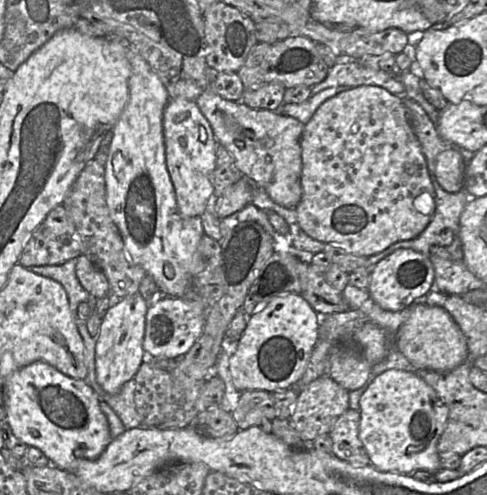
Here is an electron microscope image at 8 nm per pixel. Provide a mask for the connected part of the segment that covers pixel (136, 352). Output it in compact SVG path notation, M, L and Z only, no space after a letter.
M138 292L130 297L121 299L110 307L102 320L100 334L95 345L95 370L96 380L101 388L108 394L117 394L123 385L134 378L142 363L146 360L143 348L145 322L148 307L152 302L147 302Z

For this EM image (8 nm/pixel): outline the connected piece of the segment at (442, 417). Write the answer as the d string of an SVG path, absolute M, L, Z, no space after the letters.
M386 370L367 386L359 406L359 438L370 465L402 474L417 470L436 473L441 469L437 443L447 423L448 407L423 379L409 371Z

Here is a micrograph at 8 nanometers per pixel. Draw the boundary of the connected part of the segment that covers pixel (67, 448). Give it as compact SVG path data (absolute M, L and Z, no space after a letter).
M36 361L2 380L1 388L6 410L5 421L13 434L27 446L42 451L54 467L73 473L77 458L97 459L113 440L107 418L100 408L99 397L84 380L73 379L45 362Z

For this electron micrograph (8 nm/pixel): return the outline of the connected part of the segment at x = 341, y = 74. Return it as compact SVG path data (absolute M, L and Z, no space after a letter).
M357 61L335 64L329 68L326 78L311 88L311 95L315 95L324 89L338 86L352 88L360 85L373 85L382 87L390 93L403 98L406 90L398 79L397 74L370 69Z

